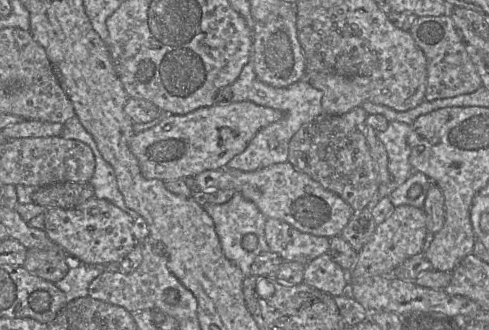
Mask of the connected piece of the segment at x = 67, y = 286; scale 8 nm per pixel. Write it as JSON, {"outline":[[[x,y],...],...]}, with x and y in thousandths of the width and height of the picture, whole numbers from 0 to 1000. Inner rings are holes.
{"outline":[[[147,794],[137,833],[112,864],[135,891],[141,912],[176,900],[184,858],[211,824],[209,809]]]}

